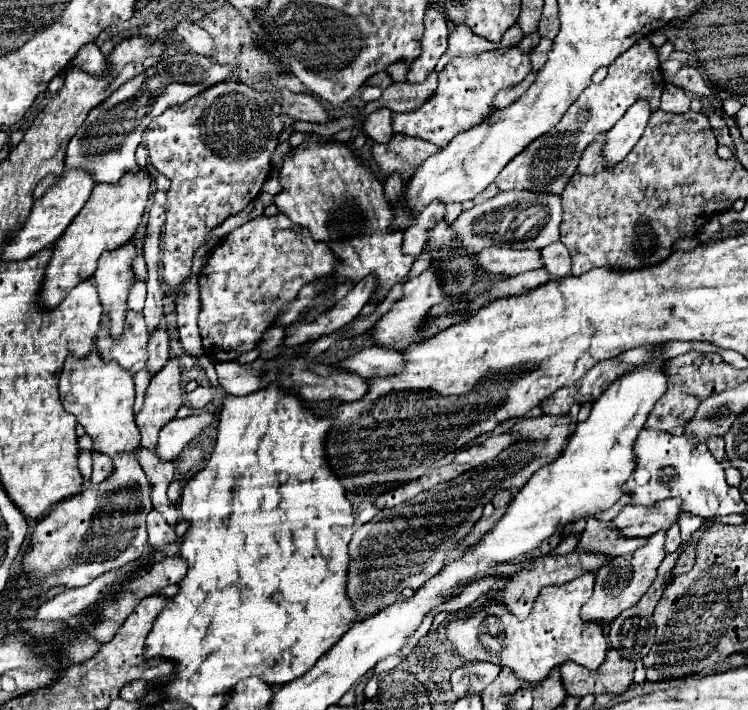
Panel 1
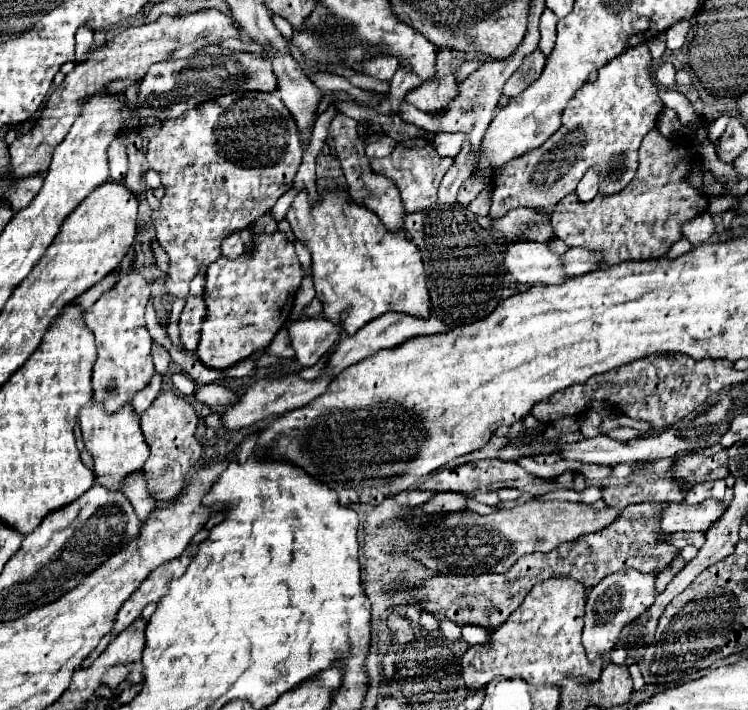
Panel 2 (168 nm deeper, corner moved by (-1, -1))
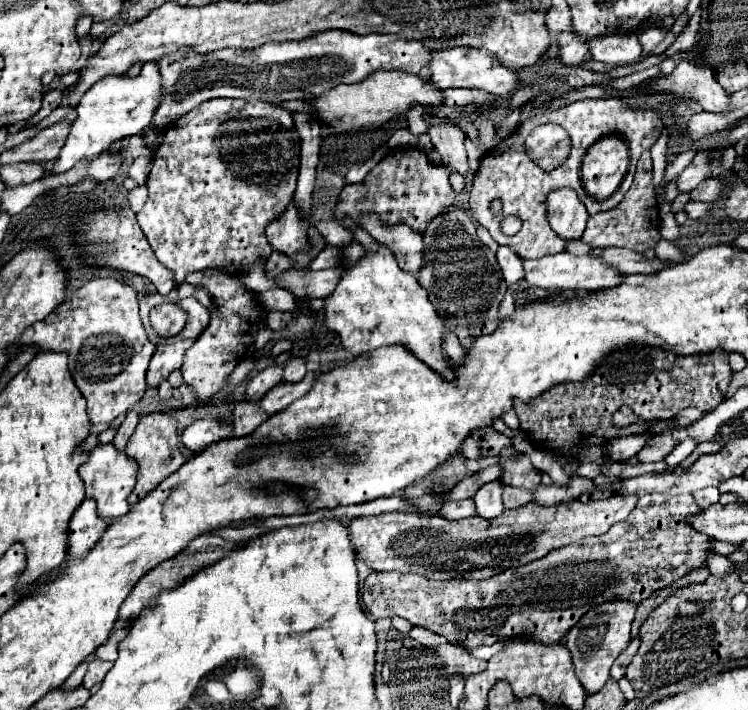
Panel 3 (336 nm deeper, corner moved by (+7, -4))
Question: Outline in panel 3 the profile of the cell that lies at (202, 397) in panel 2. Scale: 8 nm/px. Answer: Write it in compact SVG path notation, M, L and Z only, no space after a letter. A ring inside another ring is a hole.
M230 402L230 410L234 412L234 436L238 438L250 434L254 428L258 428L264 420L270 418L266 412L262 412L262 420L260 420L260 406L256 404Z

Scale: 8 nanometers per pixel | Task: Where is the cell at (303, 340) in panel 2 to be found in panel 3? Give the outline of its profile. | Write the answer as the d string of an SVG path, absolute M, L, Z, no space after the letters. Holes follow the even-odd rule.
M302 356L292 358L292 360L286 364L286 368L284 368L284 380L296 384L296 382L300 382L304 376L306 376L306 364L304 364L304 358L302 358Z

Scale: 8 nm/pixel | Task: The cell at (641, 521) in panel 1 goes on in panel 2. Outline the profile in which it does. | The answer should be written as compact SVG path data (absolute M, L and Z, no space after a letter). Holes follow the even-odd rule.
M706 499L696 505L686 503L670 503L660 513L660 531L662 533L676 533L676 531L702 531L706 533L708 527L724 513L722 501Z

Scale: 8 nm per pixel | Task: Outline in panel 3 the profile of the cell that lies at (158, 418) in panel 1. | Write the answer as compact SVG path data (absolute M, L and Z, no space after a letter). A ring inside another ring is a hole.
M148 414L138 422L126 446L126 456L138 464L138 482L132 494L128 496L128 504L136 504L142 496L146 496L152 488L156 488L164 478L174 474L186 462L178 448L176 424L178 422L172 414Z

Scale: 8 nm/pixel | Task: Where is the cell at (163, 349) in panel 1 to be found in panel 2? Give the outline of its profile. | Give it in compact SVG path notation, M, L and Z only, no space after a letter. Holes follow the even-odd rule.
M154 371L150 383L148 383L142 391L138 391L136 397L132 399L132 407L134 407L134 411L140 415L144 409L148 409L148 405L158 397L160 389L162 389L162 375L160 375L158 371Z

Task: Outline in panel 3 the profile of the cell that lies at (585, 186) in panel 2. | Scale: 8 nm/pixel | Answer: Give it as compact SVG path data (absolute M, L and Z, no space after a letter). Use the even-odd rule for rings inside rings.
M570 188L552 190L546 196L546 216L550 228L566 242L578 242L586 230L588 212Z

